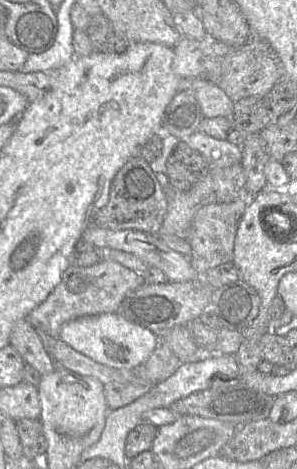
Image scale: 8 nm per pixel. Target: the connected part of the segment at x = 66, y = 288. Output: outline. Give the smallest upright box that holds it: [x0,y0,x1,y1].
[26,258,144,339]

